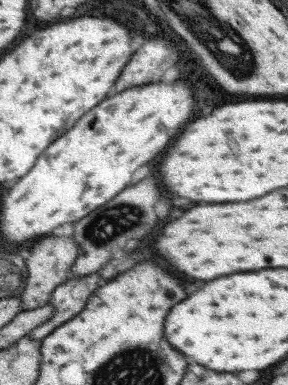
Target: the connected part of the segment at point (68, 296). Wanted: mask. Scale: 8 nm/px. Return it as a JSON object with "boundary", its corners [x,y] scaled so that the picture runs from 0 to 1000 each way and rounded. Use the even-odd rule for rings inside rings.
{"boundary":[[[323,709],[274,717],[274,722],[243,717],[226,735],[198,743],[177,761],[177,777],[167,784],[191,805],[184,818],[170,823],[170,834],[122,849],[122,855],[108,855],[97,868],[101,878],[146,886],[198,847],[226,842],[226,831],[247,831],[295,797],[309,764],[337,748],[344,732],[351,732],[351,722]]]}

